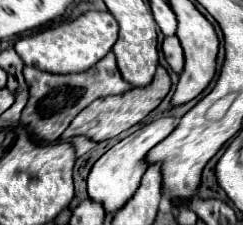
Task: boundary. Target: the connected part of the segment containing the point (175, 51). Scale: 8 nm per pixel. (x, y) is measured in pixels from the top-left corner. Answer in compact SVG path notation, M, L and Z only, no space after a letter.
M165 37L163 53L165 53L165 59L167 59L169 67L175 73L181 73L183 71L183 49L181 49L181 43L179 43L177 37Z

